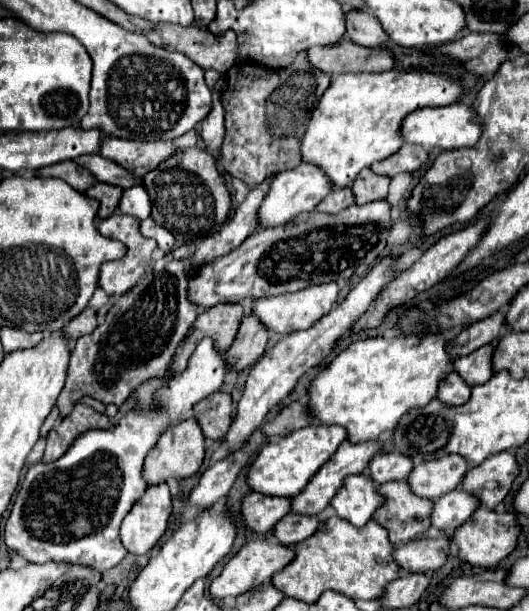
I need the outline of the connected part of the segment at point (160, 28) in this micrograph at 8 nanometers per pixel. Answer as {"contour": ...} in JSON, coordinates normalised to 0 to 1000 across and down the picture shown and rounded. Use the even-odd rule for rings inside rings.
{"contour":[[[297,38],[297,41],[289,41],[289,51],[270,51],[270,57],[297,77],[308,77],[316,83],[338,83],[338,87],[353,90],[361,100],[369,100],[384,113],[406,113],[414,119],[429,119],[448,100],[448,64],[444,64],[440,51],[429,51],[422,61],[406,61],[403,54],[384,51],[372,41],[335,44],[335,41]]]}

